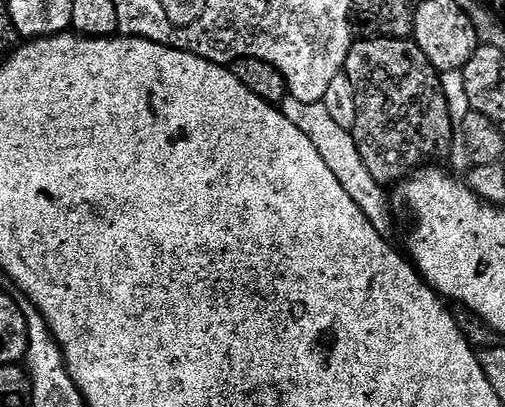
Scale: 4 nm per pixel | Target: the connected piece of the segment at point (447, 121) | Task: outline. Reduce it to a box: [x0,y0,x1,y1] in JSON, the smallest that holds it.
[343,36,454,184]

